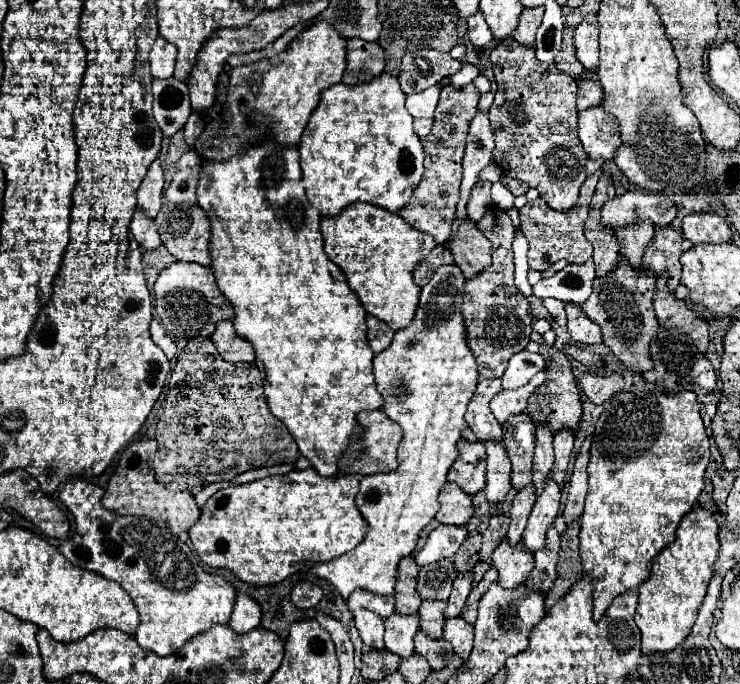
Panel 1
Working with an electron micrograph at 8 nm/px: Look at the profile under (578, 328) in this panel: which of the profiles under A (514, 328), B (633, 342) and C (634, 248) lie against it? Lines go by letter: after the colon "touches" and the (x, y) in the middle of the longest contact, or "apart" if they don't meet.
A: apart
B: touches (592, 321)
C: apart

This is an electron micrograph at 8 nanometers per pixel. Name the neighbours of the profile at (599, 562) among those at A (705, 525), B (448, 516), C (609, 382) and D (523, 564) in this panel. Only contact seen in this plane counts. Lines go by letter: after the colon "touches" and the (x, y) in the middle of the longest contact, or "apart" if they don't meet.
A: touches (667, 545)
B: apart
C: touches (618, 391)
D: apart

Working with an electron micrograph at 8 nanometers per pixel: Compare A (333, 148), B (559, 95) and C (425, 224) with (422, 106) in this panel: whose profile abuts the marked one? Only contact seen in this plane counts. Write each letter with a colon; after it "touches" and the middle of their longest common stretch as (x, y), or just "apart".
A: touches (407, 108)
B: apart
C: touches (437, 103)

